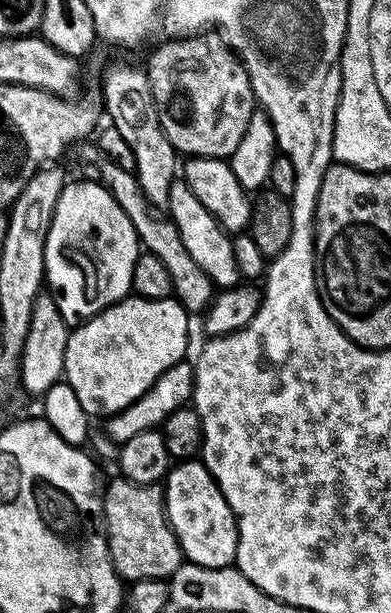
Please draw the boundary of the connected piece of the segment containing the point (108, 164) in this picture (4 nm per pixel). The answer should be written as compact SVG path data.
M96 146L85 148L82 150L81 156L87 163L97 164L97 172L101 175L98 176L100 183L104 184L105 189L113 195L115 202L119 202L123 214L127 214L144 251L155 254L159 258L159 262L163 262L163 266L167 266L167 272L171 274L173 296L182 304L186 312L190 314L204 313L209 306L209 301L215 295L215 285L207 274L203 274L199 262L195 262L195 258L191 258L191 254L187 254L187 246L183 246L175 222L169 219L168 215L151 214L149 203L139 186L136 175L123 170L123 166L111 162L111 158L103 155L100 148Z

